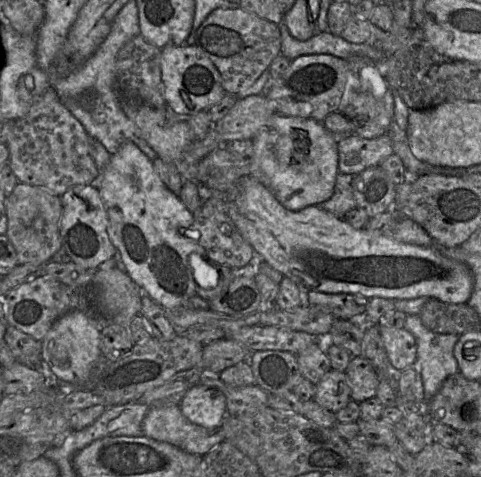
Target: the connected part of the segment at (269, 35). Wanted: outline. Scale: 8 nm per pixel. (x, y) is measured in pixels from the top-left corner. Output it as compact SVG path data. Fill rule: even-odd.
M241 8L213 10L196 32L198 46L213 62L228 94L249 88L280 55L281 33L278 24Z

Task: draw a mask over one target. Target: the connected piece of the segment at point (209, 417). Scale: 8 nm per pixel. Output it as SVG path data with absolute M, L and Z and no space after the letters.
M205 386L191 387L179 407L191 423L206 429L221 427L227 415L225 395L215 388Z

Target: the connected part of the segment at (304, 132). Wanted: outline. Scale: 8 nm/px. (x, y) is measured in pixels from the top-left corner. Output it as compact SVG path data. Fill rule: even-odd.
M273 114L266 125L252 139L253 155L250 164L251 176L262 182L288 210L299 211L308 206L317 206L334 193L338 171L338 138L335 138L323 125L310 118Z

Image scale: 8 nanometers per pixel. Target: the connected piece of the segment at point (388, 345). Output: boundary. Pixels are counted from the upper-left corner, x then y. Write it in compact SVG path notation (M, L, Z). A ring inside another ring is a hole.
M377 325L390 365L398 372L413 367L417 358L414 336L404 328Z

